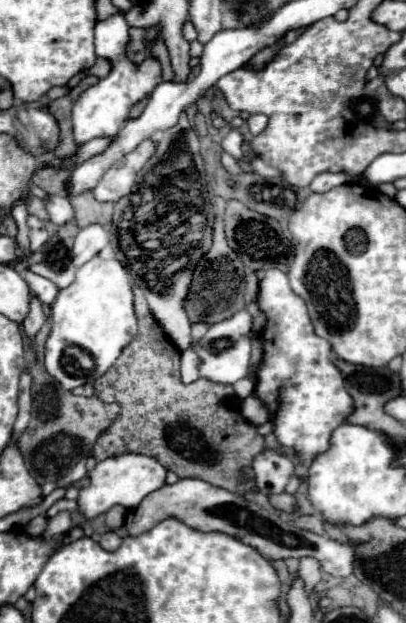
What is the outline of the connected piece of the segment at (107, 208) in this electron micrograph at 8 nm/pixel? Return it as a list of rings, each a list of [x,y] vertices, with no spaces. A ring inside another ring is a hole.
[[[83,191],[77,197],[69,197],[75,209],[75,221],[79,227],[87,227],[91,223],[109,223],[113,215],[115,203],[97,203],[91,191]]]

